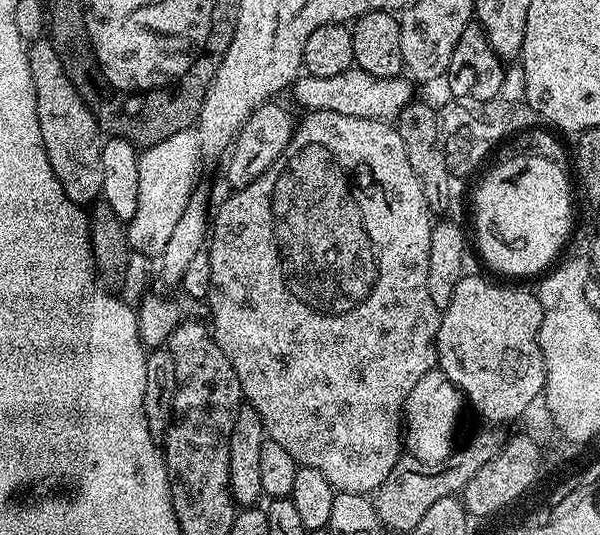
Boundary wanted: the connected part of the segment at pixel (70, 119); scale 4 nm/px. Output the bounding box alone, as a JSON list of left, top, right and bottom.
[27,40,104,207]

